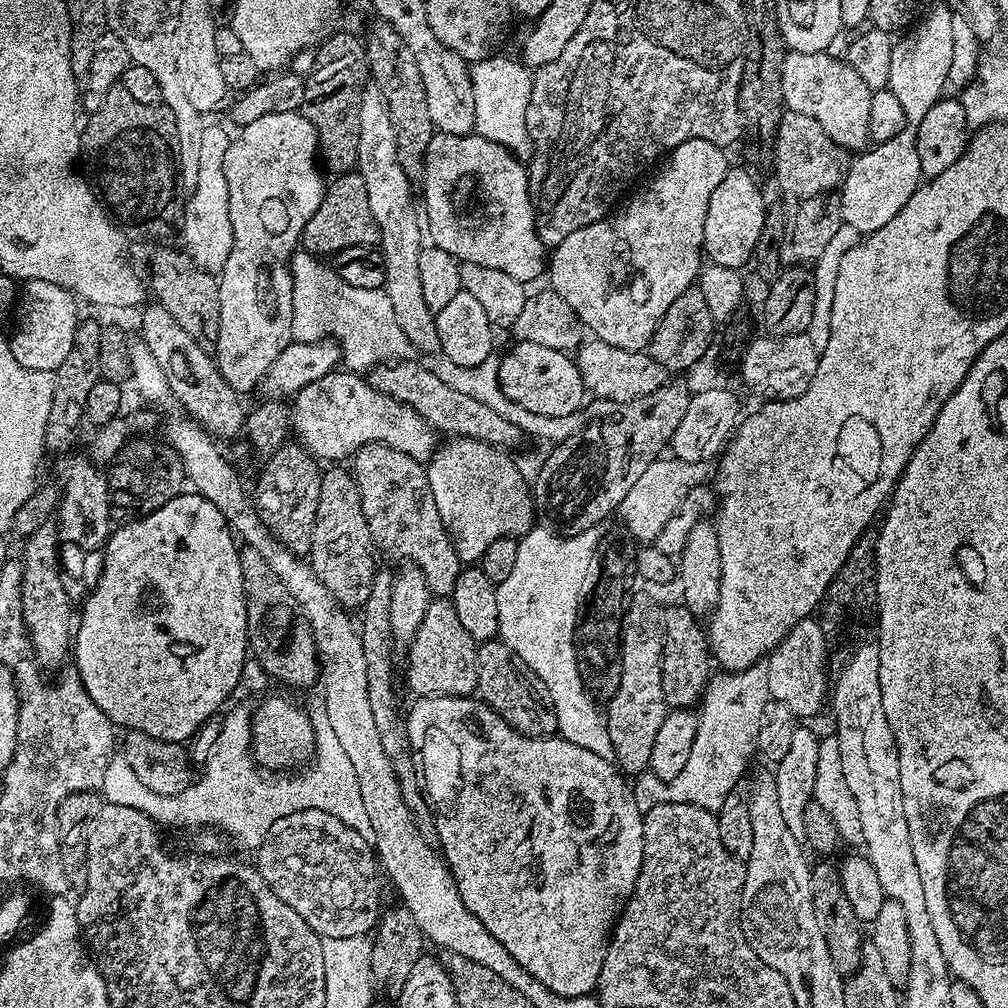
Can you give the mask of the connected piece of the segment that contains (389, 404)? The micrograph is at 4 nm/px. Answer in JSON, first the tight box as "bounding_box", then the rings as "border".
{"bounding_box":[290,370,438,462],"border":[[[337,370],[310,382],[290,400],[291,431],[317,461],[344,462],[367,444],[385,444],[427,462],[438,447],[438,433],[410,406],[379,392],[363,375]]]}

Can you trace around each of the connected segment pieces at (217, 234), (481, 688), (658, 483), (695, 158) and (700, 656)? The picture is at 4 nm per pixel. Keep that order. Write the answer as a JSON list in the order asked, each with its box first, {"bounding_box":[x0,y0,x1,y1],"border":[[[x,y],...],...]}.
[{"bounding_box":[184,127,232,274],"border":[[[201,127],[196,164],[196,181],[192,184],[192,193],[184,204],[184,244],[187,252],[198,266],[213,274],[219,273],[232,249],[232,227],[228,209],[228,187],[224,173],[224,155],[228,149],[229,137],[224,136],[220,128]]]},{"bounding_box":[476,638,557,738],"border":[[[499,638],[483,641],[478,647],[476,692],[479,699],[489,704],[511,728],[518,730],[518,734],[530,738],[557,735],[550,690],[542,678],[538,678],[538,674],[534,674],[534,670],[530,670],[530,666]]]},{"bounding_box":[624,456,710,542],"border":[[[672,456],[667,462],[652,462],[624,502],[624,517],[634,538],[640,542],[654,542],[668,520],[679,510],[688,490],[705,483],[709,476],[710,466],[707,461],[690,463]]]},{"bounding_box":[546,138,730,352],"border":[[[702,138],[682,142],[682,146],[667,153],[645,188],[629,195],[611,214],[590,226],[582,226],[582,230],[574,230],[574,234],[555,245],[556,253],[551,253],[546,268],[547,275],[552,275],[551,291],[564,299],[577,321],[587,331],[589,328],[595,339],[631,352],[647,349],[658,322],[662,322],[662,314],[670,310],[674,298],[697,283],[704,251],[706,206],[710,206],[710,194],[726,178],[730,167],[724,155],[725,149]]]},{"bounding_box":[662,602,714,710],"border":[[[676,602],[673,608],[665,607],[662,694],[669,709],[684,710],[689,706],[699,705],[713,675],[712,668],[714,669],[714,660],[710,655],[708,634],[701,621],[683,603]]]}]

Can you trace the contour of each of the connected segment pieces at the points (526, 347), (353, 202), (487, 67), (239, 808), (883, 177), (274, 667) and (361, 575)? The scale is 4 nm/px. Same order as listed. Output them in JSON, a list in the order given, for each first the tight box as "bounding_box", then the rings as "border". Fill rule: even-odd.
[{"bounding_box":[498,342,586,416],"border":[[[516,342],[513,345],[513,348],[504,357],[499,357],[498,360],[500,366],[500,389],[506,394],[506,398],[510,398],[518,406],[530,410],[530,414],[565,416],[566,414],[581,411],[582,406],[580,404],[584,396],[586,397],[586,389],[582,382],[581,372],[576,369],[576,361],[569,353],[559,352],[553,348],[538,346],[537,344]]]},{"bounding_box":[302,170,380,258],"border":[[[355,170],[337,175],[333,180],[336,181],[333,184],[331,181],[325,187],[324,197],[318,210],[314,210],[310,222],[306,222],[302,237],[303,251],[310,252],[317,258],[328,258],[347,248],[375,249],[380,243],[380,231],[378,230],[378,222],[374,222],[374,214],[370,211],[370,201],[366,199],[366,182],[362,182],[360,173]]]},{"bounding_box":[469,54,533,163],"border":[[[493,54],[489,56],[486,59],[477,60],[469,69],[469,72],[471,74],[471,85],[474,89],[474,112],[475,112],[475,126],[473,128],[473,131],[484,138],[486,138],[488,141],[492,141],[495,144],[502,145],[504,148],[508,149],[518,160],[520,160],[521,163],[528,163],[529,160],[532,159],[532,152],[533,152],[533,144],[531,140],[528,138],[528,131],[526,130],[525,126],[525,120],[526,120],[526,110],[529,108],[529,100],[530,100],[530,90],[532,89],[532,78],[533,73],[531,72],[531,69],[526,67],[523,63],[517,62],[517,64],[514,64],[513,60],[506,57],[506,56],[499,56],[499,54]]]},{"bounding_box":[99,706,366,850],"border":[[[316,706],[316,709],[311,709],[310,712],[316,731],[316,750],[310,763],[299,774],[280,775],[262,774],[261,769],[254,763],[253,709],[231,708],[223,713],[218,742],[214,742],[210,758],[202,765],[204,777],[201,780],[199,777],[189,784],[180,796],[163,796],[146,790],[146,786],[138,782],[134,770],[128,768],[126,758],[122,754],[116,754],[106,766],[106,774],[102,774],[99,791],[103,799],[110,804],[142,810],[160,826],[213,824],[214,827],[221,828],[226,835],[233,836],[238,843],[249,844],[249,849],[252,850],[260,847],[260,841],[268,833],[270,826],[278,822],[278,818],[282,818],[287,812],[297,812],[303,808],[326,810],[326,814],[334,814],[334,818],[350,818],[351,828],[360,826],[360,820],[354,818],[366,818],[366,810],[362,806],[358,778],[354,778],[350,758],[346,758],[342,751],[334,729],[330,727],[330,718],[326,718],[324,707]]]},{"bounding_box":[840,123,923,234],"border":[[[907,123],[896,136],[859,153],[849,163],[847,174],[840,186],[840,217],[862,234],[877,232],[902,210],[902,206],[916,193],[923,176],[917,148],[920,124]]]},{"bounding_box":[240,547,320,688],"border":[[[241,547],[240,565],[251,659],[260,663],[260,668],[266,675],[273,676],[292,688],[308,688],[312,683],[315,685],[320,679],[320,658],[308,621],[288,613],[297,611],[295,598],[290,590],[286,590],[286,586],[282,586],[278,574],[270,570],[266,558],[262,558],[258,550]]]},{"bounding_box":[310,466,378,610],"border":[[[344,466],[329,468],[332,469],[329,472],[327,469],[320,478],[310,563],[316,577],[341,608],[360,610],[370,596],[371,583],[378,567],[378,552],[372,542],[370,526],[366,526],[366,514],[362,514],[362,498],[358,494],[355,475]]]}]

